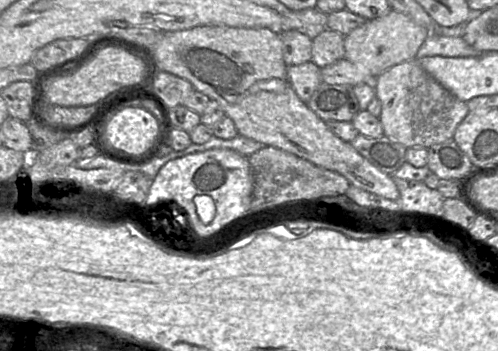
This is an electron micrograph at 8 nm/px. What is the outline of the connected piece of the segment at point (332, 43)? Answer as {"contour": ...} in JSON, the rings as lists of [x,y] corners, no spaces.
{"contour":[[[325,29],[312,39],[312,62],[320,68],[345,57],[344,35]]]}

